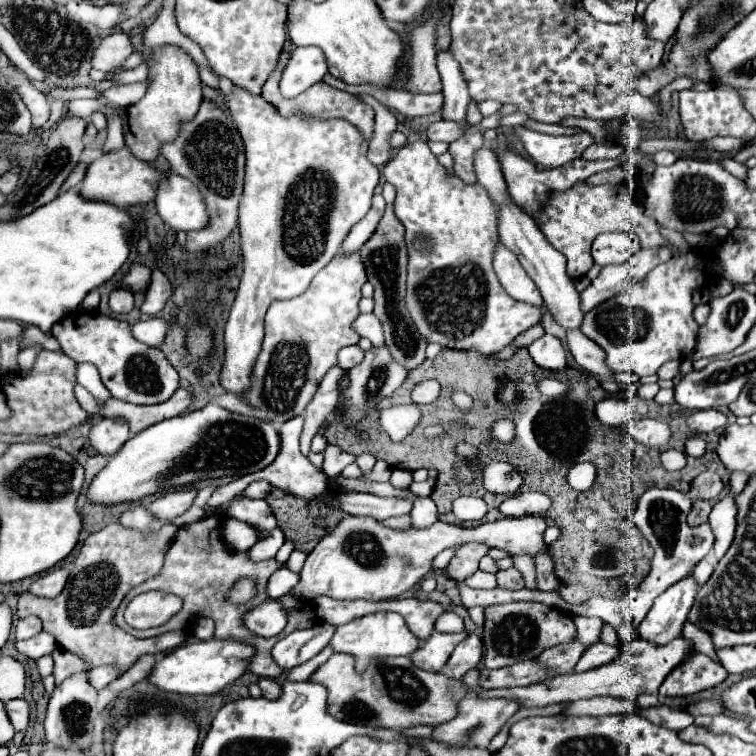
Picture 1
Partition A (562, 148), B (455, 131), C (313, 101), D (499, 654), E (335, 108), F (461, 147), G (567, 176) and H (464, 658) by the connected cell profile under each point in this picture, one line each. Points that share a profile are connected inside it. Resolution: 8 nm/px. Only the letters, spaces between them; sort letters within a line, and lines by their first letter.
A
B
C E
D
F
G
H

